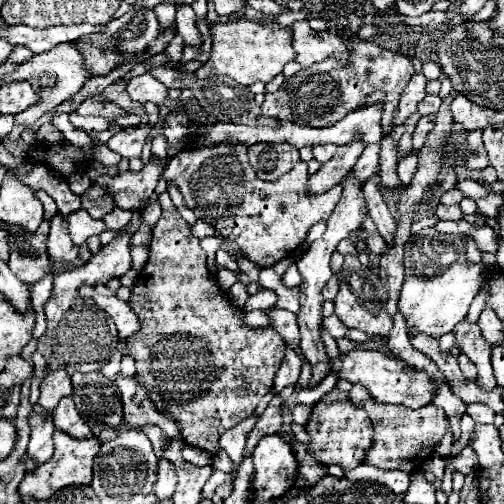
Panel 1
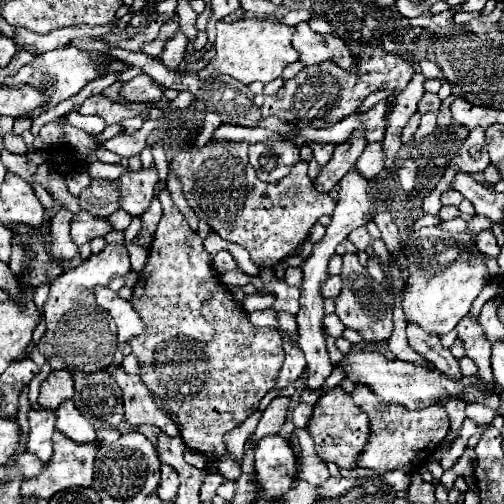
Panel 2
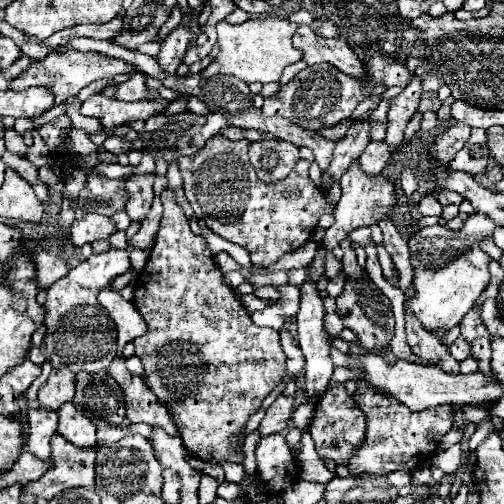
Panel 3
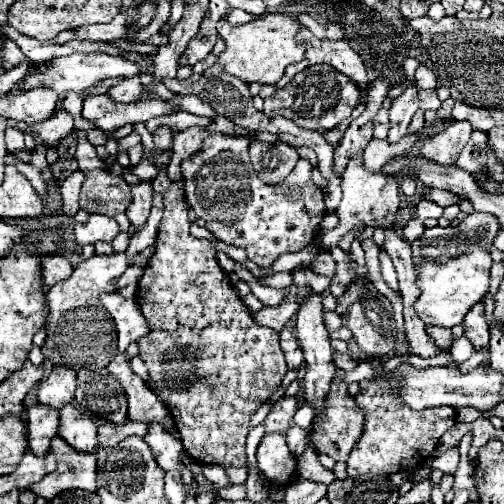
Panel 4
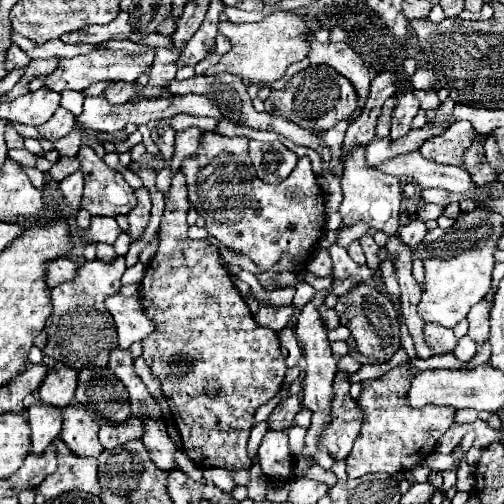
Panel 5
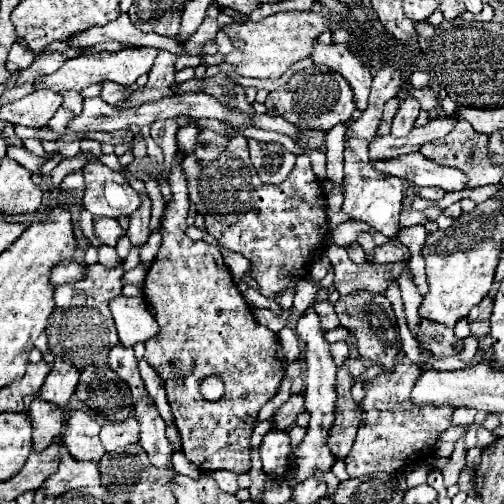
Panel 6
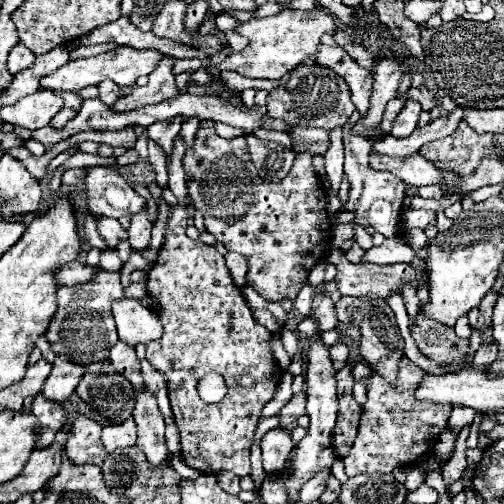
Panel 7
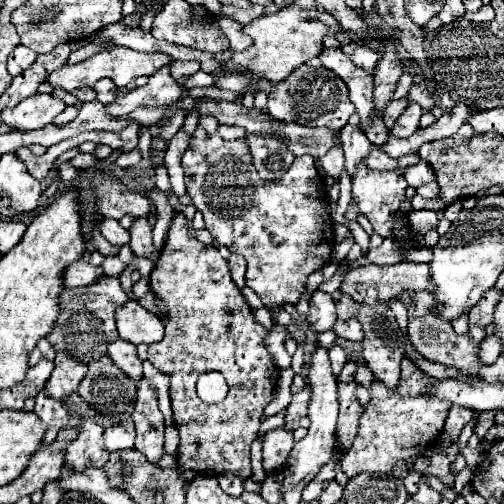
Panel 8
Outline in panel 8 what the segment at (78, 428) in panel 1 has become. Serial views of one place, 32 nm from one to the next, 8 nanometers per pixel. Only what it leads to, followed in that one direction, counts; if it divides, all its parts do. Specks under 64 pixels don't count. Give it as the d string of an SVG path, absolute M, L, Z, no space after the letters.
M80 420L80 426L82 426L82 432L78 434L76 440L68 444L68 450L66 450L68 470L82 472L84 468L90 468L90 466L102 468L110 456L102 440L104 426L92 420Z

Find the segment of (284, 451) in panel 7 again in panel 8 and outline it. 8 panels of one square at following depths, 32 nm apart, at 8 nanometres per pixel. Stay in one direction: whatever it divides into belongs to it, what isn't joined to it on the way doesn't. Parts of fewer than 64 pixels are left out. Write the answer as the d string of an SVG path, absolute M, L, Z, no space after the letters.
M274 428L268 430L264 436L264 470L278 472L282 470L290 450L294 448L294 430L288 428Z

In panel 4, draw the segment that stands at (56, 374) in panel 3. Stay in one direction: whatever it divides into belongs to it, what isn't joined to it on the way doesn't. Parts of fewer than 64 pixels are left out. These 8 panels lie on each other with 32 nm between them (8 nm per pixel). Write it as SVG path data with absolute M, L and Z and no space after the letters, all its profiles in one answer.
M54 366L50 376L38 386L38 402L50 408L62 408L72 402L76 390L76 372L72 368Z

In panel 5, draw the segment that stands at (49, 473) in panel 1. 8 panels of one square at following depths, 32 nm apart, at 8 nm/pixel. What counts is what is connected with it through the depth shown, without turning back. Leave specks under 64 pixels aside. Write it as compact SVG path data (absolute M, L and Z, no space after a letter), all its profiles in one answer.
M54 440L58 448L58 470L44 480L36 492L44 494L44 498L56 498L68 490L82 490L94 496L102 494L98 484L98 462L94 458L80 458L74 456L62 440Z

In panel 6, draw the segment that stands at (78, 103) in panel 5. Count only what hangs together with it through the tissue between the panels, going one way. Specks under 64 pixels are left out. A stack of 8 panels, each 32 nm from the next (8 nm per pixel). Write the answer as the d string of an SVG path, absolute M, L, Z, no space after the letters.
M64 91L61 92L63 103L62 106L69 110L72 110L74 114L78 114L82 110L82 96L76 91Z

